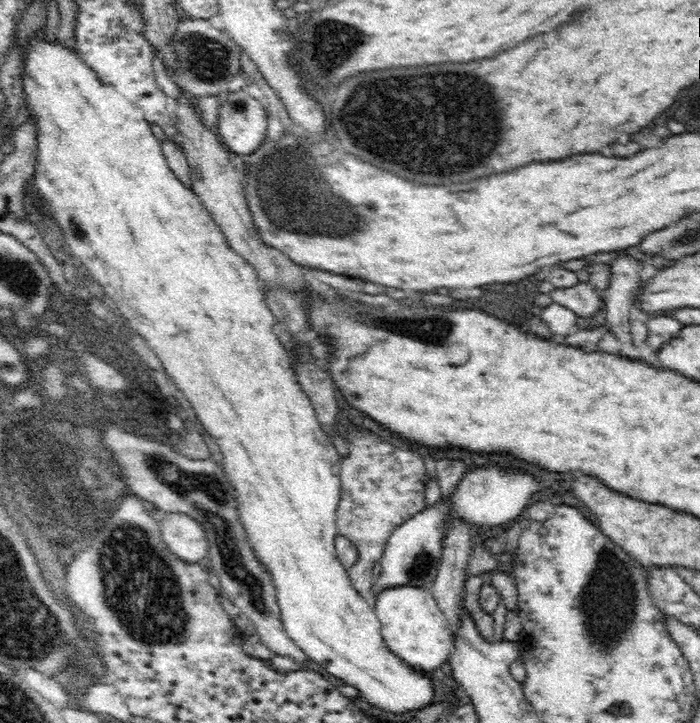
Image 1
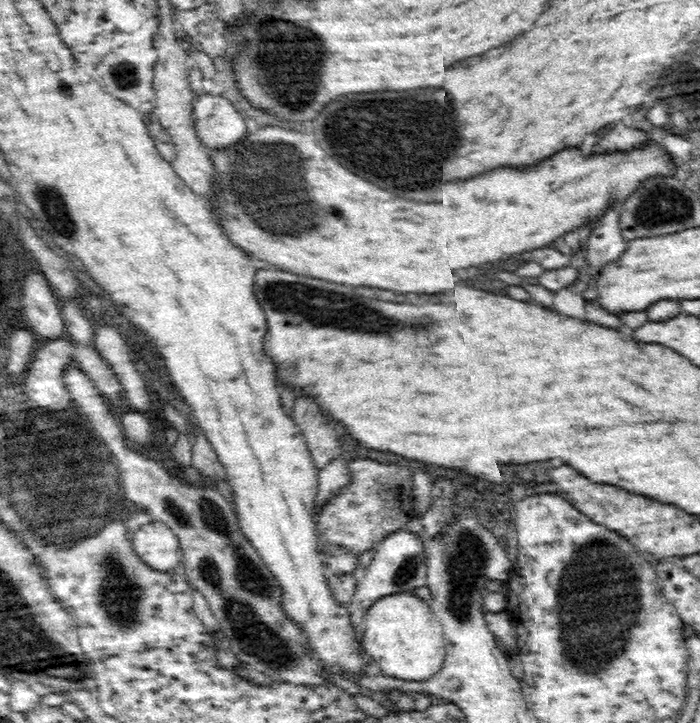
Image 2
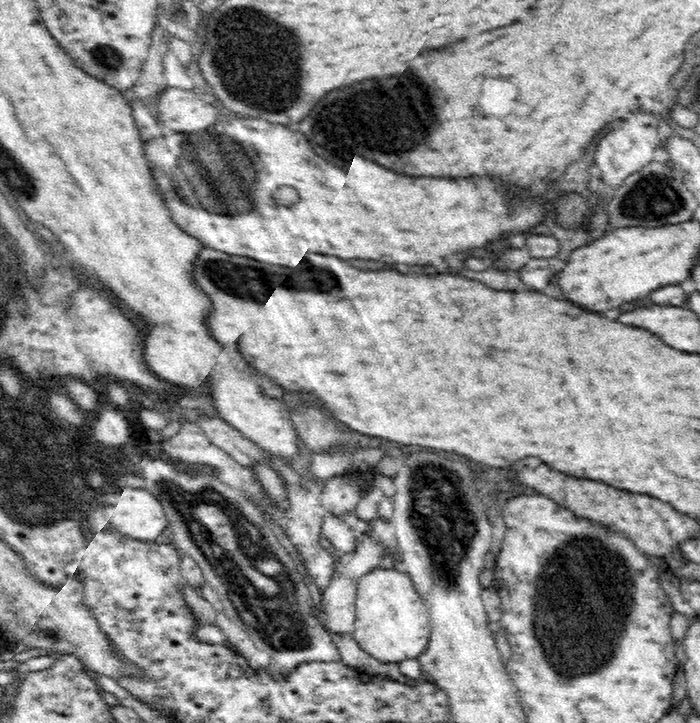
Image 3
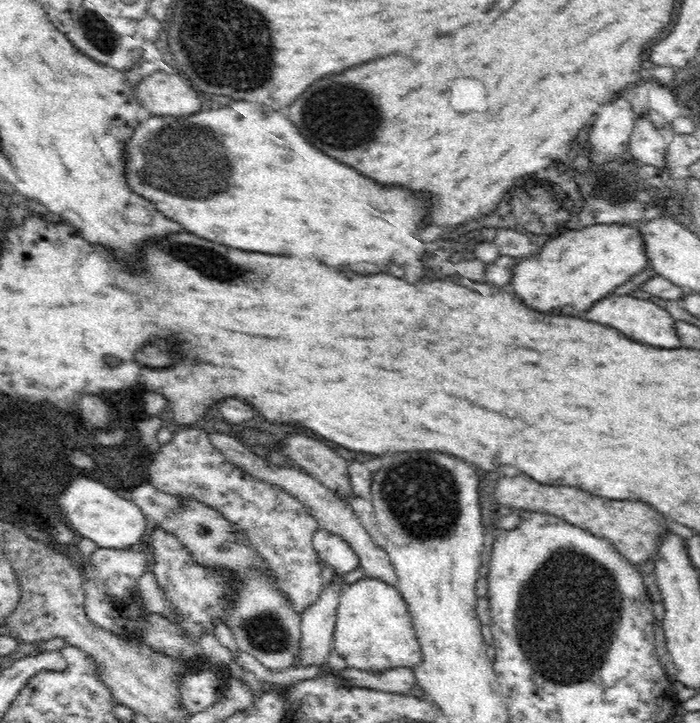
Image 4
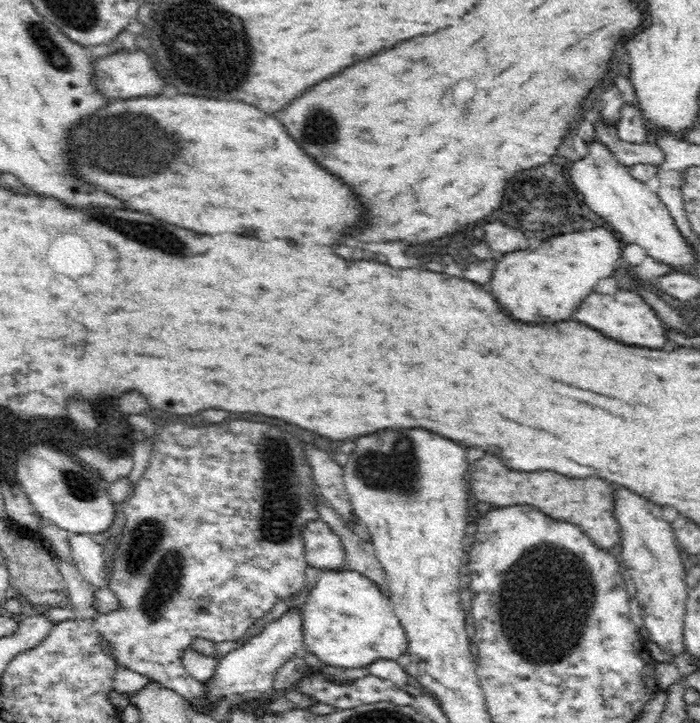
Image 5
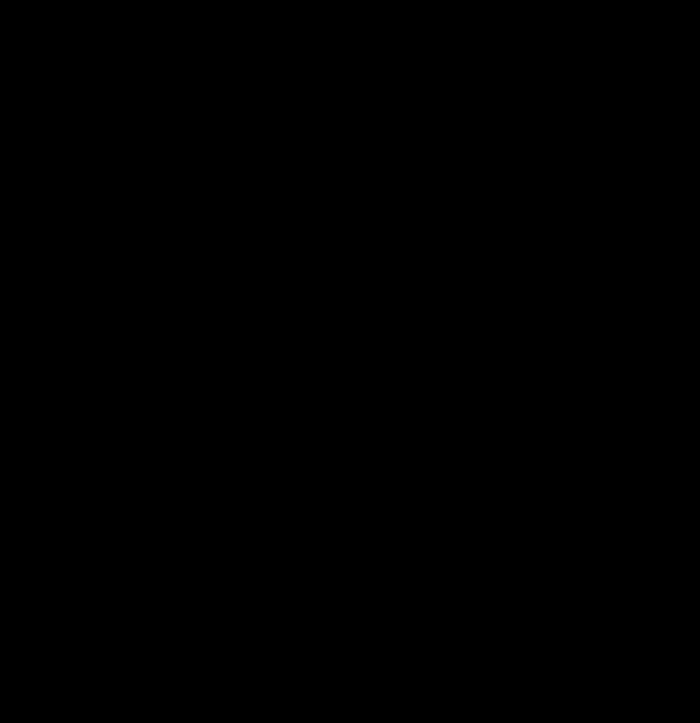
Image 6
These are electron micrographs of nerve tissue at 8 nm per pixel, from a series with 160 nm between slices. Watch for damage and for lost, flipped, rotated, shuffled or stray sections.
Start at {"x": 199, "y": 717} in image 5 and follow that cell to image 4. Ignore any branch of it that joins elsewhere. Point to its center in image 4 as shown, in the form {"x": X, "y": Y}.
{"x": 52, "y": 605}

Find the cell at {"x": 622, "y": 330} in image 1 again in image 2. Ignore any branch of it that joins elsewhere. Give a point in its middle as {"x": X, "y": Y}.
{"x": 606, "y": 244}

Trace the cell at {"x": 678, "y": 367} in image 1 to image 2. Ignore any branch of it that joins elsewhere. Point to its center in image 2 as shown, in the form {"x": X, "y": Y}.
{"x": 695, "y": 339}

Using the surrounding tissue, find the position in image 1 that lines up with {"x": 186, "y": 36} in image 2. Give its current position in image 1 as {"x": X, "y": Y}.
{"x": 191, "y": 30}

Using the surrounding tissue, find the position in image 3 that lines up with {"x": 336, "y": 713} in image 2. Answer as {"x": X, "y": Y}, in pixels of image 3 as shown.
{"x": 340, "y": 691}

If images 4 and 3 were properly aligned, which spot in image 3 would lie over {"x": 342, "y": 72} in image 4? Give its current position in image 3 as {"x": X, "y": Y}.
{"x": 343, "y": 87}

